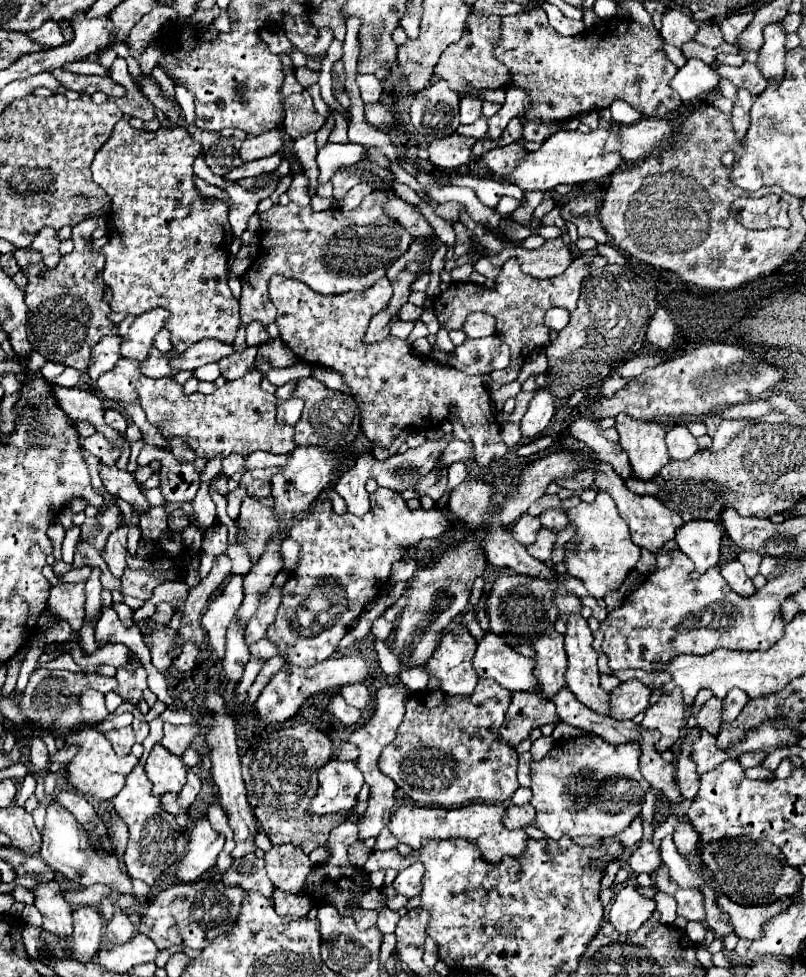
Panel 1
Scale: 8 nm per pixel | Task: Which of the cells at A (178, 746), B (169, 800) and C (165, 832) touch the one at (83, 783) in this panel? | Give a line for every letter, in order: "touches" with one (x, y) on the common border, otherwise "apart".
A: apart
B: apart
C: touches (125, 782)

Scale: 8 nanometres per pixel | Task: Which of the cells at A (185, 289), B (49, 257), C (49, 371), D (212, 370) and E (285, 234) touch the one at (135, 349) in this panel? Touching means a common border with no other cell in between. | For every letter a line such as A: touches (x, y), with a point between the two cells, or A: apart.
A: touches (153, 309)
B: apart
C: apart
D: apart
E: apart

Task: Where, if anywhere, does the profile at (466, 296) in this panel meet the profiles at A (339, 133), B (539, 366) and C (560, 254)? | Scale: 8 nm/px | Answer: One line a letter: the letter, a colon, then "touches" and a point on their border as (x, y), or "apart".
A: apart
B: touches (526, 360)
C: touches (532, 275)

